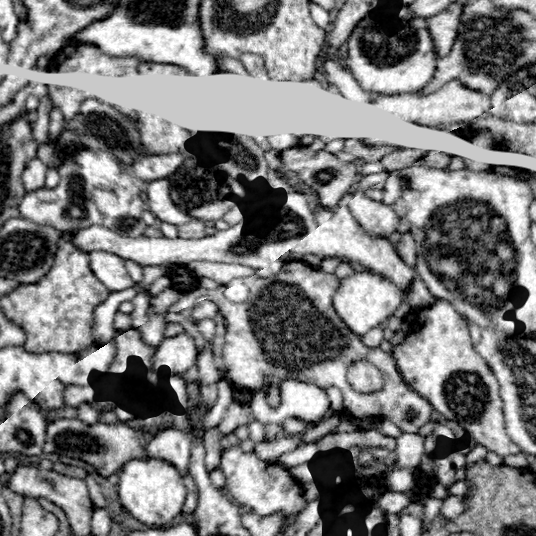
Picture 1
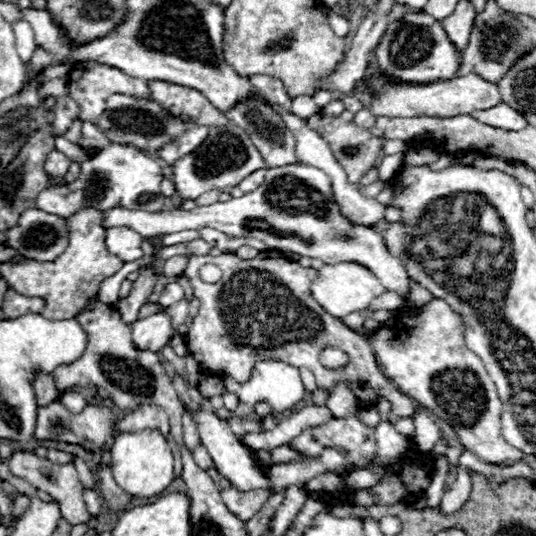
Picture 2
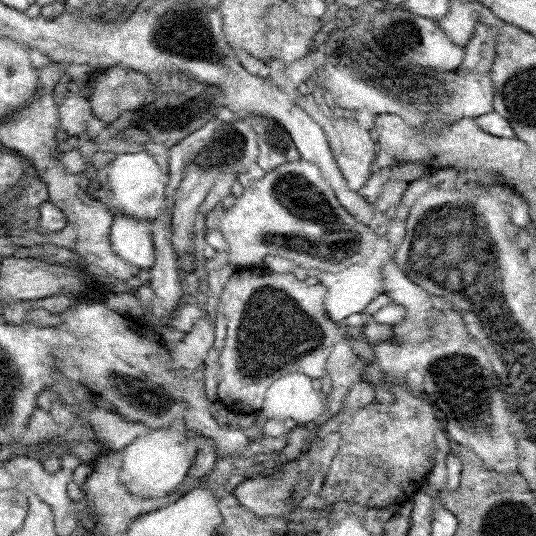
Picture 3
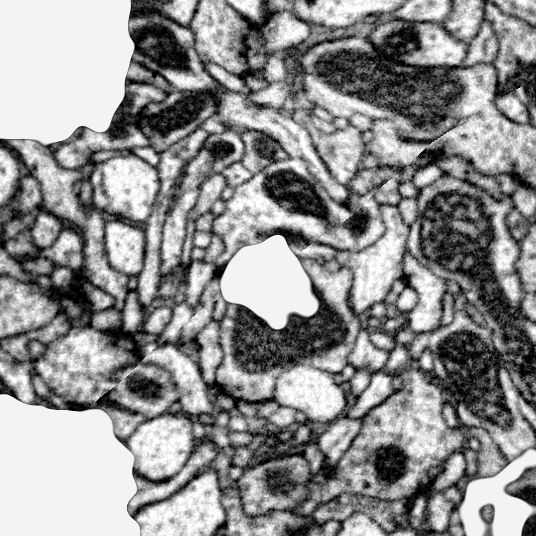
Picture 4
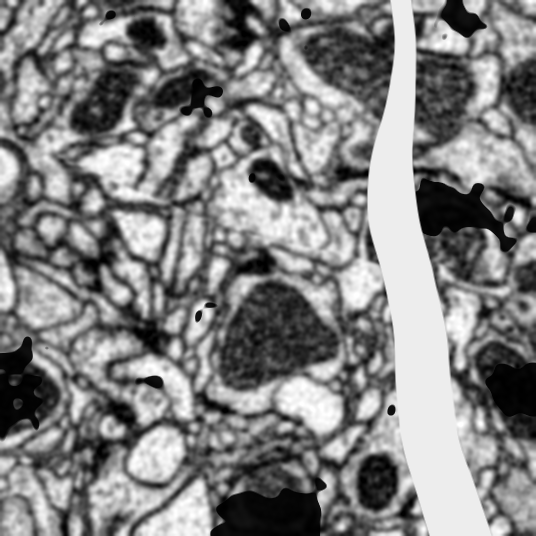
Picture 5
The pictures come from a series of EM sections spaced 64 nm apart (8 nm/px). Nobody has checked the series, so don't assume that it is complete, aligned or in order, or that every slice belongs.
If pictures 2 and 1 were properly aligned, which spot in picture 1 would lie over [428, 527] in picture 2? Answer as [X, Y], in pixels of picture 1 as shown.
[442, 526]

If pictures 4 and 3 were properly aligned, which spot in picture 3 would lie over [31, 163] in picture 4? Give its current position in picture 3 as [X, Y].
[42, 167]

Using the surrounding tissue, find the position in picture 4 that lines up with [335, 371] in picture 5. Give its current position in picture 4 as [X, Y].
[341, 359]

